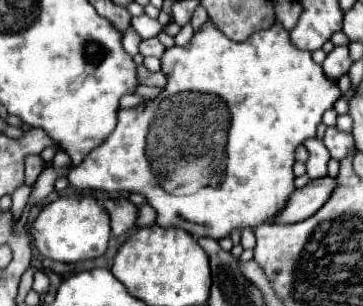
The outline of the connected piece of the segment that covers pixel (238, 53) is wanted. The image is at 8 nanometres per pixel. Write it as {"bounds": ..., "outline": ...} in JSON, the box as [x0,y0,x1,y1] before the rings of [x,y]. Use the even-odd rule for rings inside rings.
{"bounds":[70,22,342,240],"outline":[[[208,22],[194,34],[188,46],[172,46],[164,52],[162,72],[168,76],[162,96],[150,100],[144,108],[120,110],[114,134],[110,134],[102,146],[92,150],[84,162],[70,168],[70,184],[80,192],[126,190],[144,194],[148,204],[158,212],[158,224],[162,228],[182,228],[194,238],[210,236],[220,240],[234,228],[256,226],[274,218],[294,190],[294,150],[298,144],[316,136],[322,114],[342,96],[338,82],[324,74],[322,66],[310,58],[310,52],[294,48],[288,30],[278,22],[240,44],[226,38],[212,22]],[[152,158],[158,158],[158,170],[166,190],[196,182],[202,188],[210,186],[210,192],[196,192],[190,196],[164,192],[152,168]]]}

